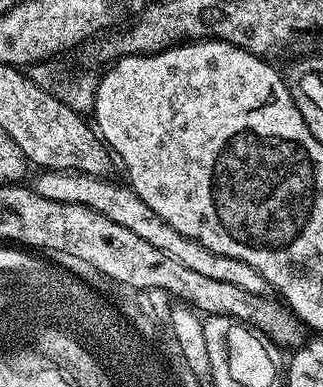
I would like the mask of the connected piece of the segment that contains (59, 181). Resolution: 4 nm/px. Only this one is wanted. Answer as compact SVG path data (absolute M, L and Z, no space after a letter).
M45 170L37 173L38 177L32 181L32 187L40 198L52 198L52 202L68 202L76 206L88 206L88 210L96 210L96 214L104 214L116 226L124 226L124 230L132 230L139 238L144 238L144 242L149 242L151 246L156 246L156 250L164 250L164 254L172 254L172 258L177 258L184 266L189 266L191 270L196 270L208 278L217 278L220 282L229 282L232 286L240 286L248 290L248 294L267 295L271 291L268 278L260 274L248 262L240 262L240 258L228 258L224 254L216 254L208 250L208 246L200 246L198 240L188 238L180 234L180 230L172 230L148 202L144 202L134 193L133 188L123 184L113 184L106 176L93 176L87 172L48 172Z

